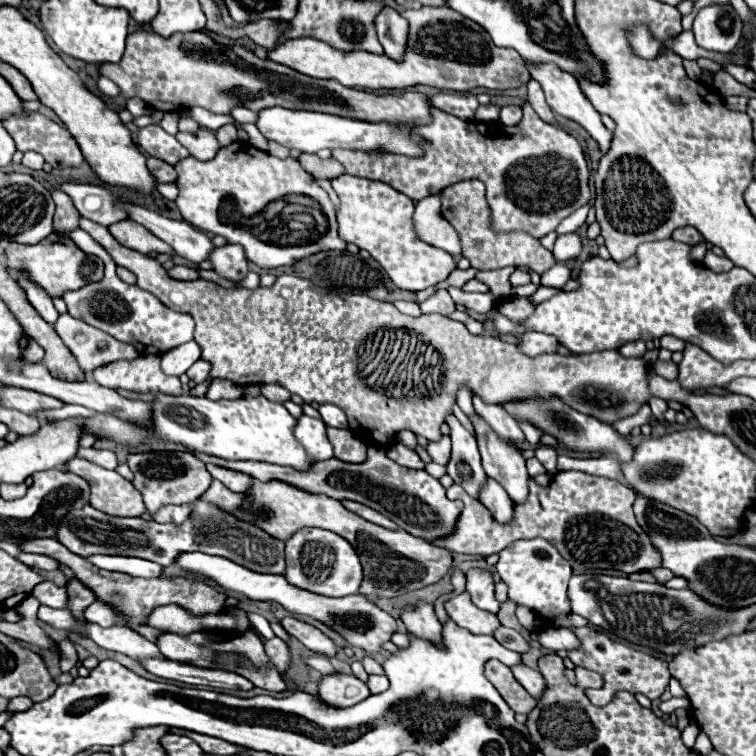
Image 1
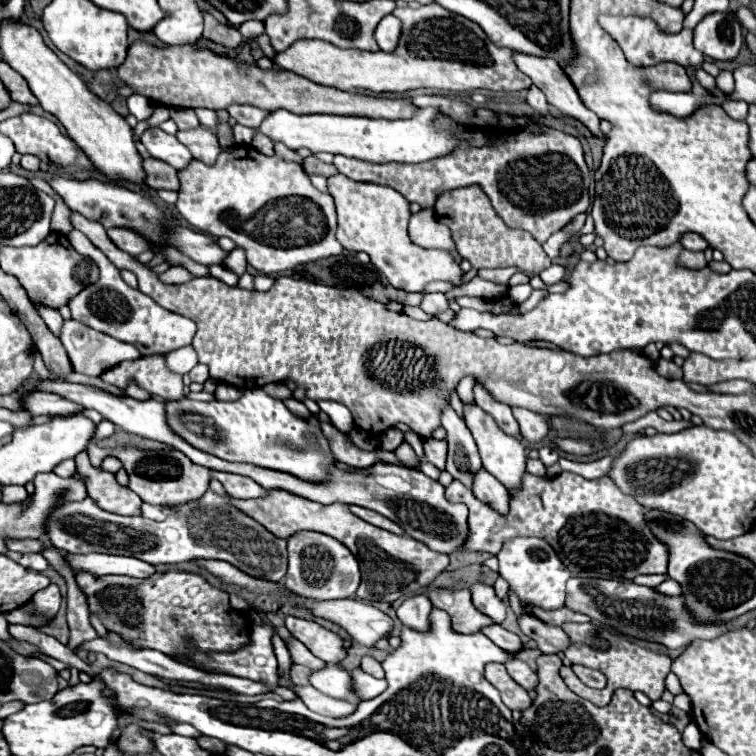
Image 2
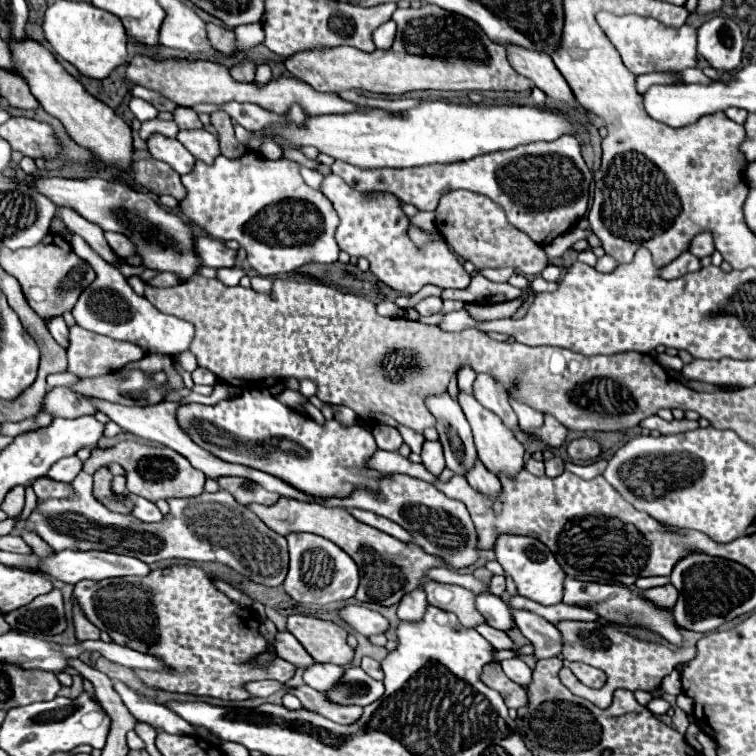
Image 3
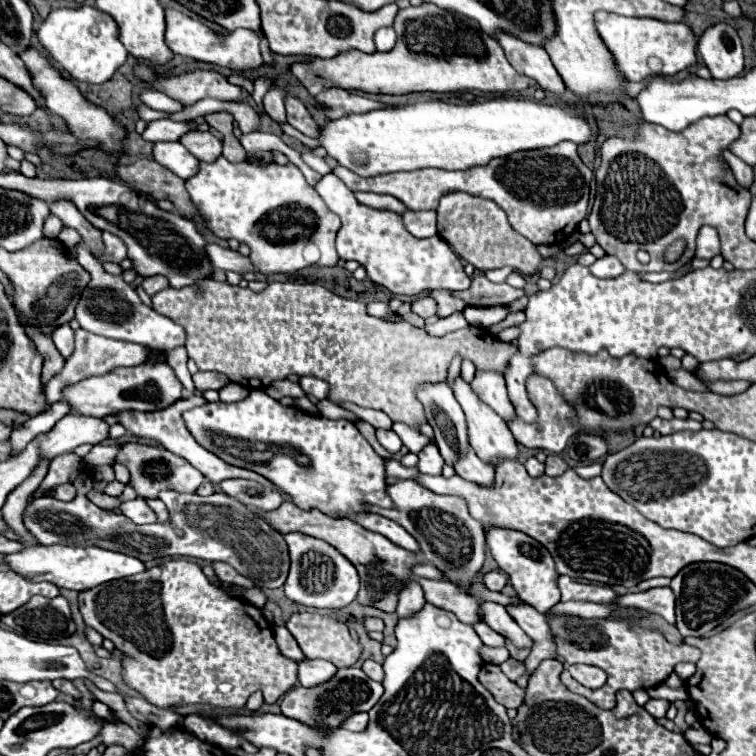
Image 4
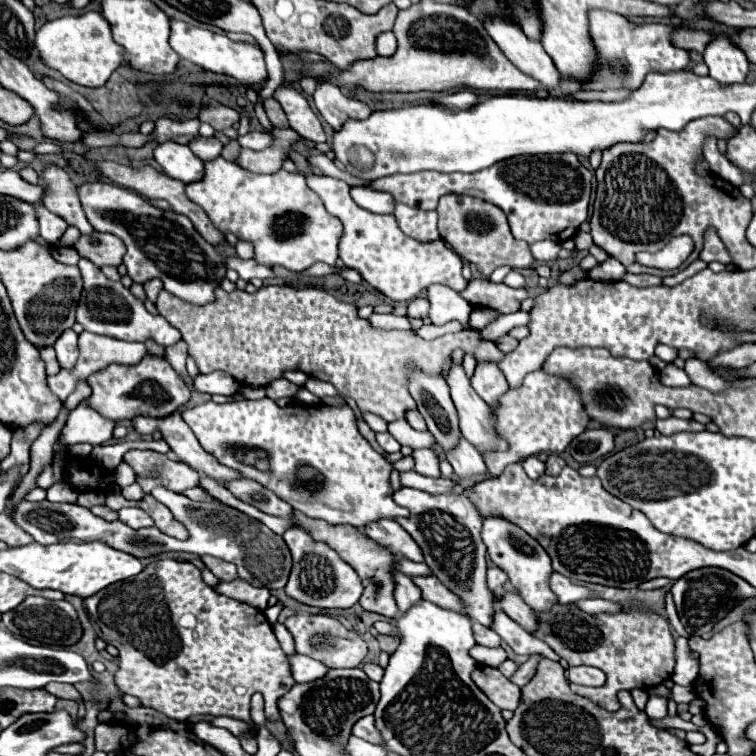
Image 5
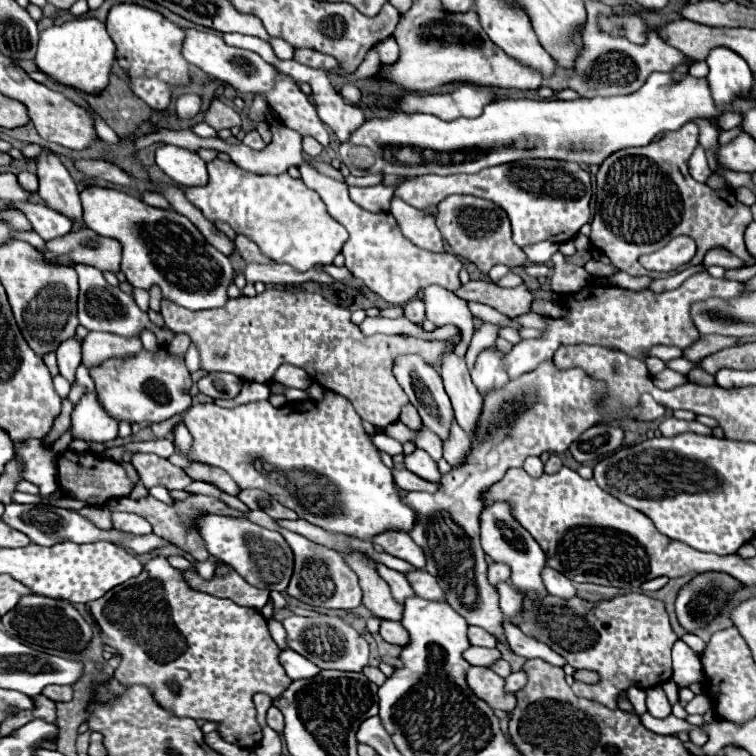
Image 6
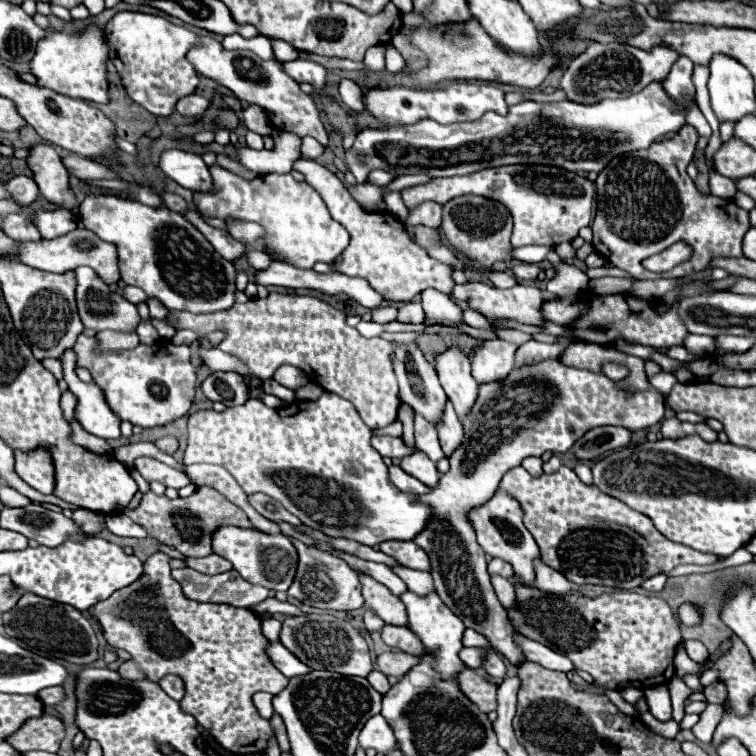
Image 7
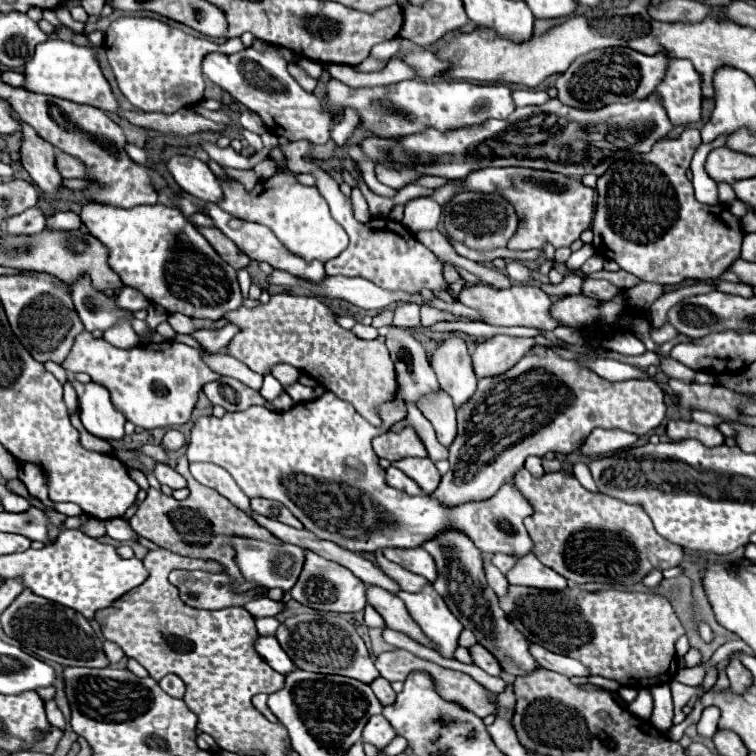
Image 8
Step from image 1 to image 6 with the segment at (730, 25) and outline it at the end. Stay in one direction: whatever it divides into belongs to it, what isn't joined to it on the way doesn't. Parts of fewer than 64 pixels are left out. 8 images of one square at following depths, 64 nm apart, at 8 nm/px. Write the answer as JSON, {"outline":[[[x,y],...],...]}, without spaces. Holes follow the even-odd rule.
{"outline":[[[718,46],[712,48],[706,58],[706,64],[710,66],[708,82],[712,88],[712,96],[722,112],[730,110],[730,100],[734,96],[750,92],[752,70],[740,54],[730,52],[730,48]]]}

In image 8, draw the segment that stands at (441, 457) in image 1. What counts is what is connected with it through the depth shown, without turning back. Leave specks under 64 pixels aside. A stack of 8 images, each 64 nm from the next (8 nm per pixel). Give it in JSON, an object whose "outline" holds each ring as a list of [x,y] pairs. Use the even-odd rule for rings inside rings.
{"outline":[[[404,458],[398,460],[394,466],[400,468],[412,480],[416,480],[426,494],[432,494],[440,484],[440,472],[430,458]]]}

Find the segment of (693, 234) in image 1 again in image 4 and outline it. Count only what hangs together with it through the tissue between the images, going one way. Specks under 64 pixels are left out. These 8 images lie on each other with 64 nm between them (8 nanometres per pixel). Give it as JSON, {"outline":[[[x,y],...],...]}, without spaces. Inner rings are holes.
{"outline":[[[704,226],[698,232],[698,238],[696,238],[696,258],[712,260],[716,254],[720,254],[718,234],[716,234],[716,230],[712,226]]]}

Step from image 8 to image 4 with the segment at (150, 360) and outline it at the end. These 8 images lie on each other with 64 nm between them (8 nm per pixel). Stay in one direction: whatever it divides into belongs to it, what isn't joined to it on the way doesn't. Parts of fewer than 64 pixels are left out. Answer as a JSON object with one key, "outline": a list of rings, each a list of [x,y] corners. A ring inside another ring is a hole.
{"outline":[[[166,362],[140,364],[134,368],[116,368],[108,374],[92,376],[76,384],[70,384],[62,392],[62,400],[68,402],[70,412],[80,412],[80,414],[98,416],[98,418],[118,410],[142,410],[142,412],[162,410],[178,398],[182,398],[182,384]]]}

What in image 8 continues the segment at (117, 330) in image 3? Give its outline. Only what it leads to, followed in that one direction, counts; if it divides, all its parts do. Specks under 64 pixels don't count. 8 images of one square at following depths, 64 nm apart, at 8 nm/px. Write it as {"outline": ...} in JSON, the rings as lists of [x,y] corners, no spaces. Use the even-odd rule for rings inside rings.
{"outline":[[[82,276],[72,286],[72,300],[76,306],[76,312],[88,332],[92,330],[108,330],[116,326],[120,320],[132,320],[132,312],[118,308],[118,302],[114,296],[106,296],[104,292],[98,292],[92,288],[92,282],[88,276]]]}

